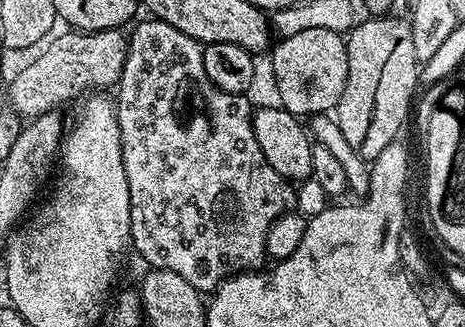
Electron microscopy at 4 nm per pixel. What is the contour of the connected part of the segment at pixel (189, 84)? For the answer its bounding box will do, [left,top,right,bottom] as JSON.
[113,17,297,292]

